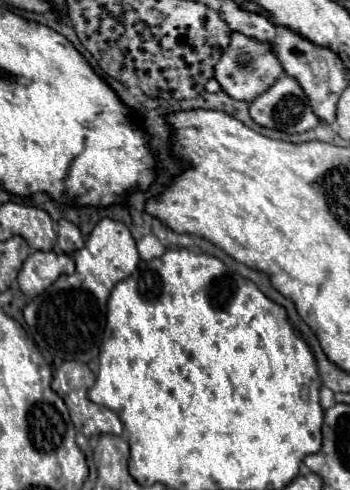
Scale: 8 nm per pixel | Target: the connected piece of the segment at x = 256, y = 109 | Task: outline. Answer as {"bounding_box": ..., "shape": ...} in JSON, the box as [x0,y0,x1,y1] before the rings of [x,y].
{"bounding_box":[250,75,320,133],"shape":[[[282,75],[268,91],[264,91],[258,99],[250,103],[250,117],[266,129],[276,129],[284,133],[304,133],[320,123],[318,115],[314,115],[314,111],[310,109],[308,97],[304,95],[302,87],[298,87],[298,83],[290,75]]]}

